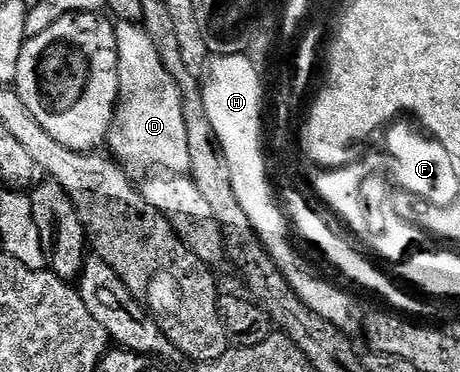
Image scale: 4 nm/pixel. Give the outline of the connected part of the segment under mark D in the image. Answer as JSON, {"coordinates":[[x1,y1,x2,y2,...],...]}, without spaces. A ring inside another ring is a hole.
{"coordinates":[[116,21,114,23,117,36,117,76,119,77,119,101,115,103,115,115,107,133,105,143,110,157,128,171,166,168,173,174,187,174,190,168,188,129,182,112,182,96,174,83,173,77,165,70,161,58,157,54,156,45,149,38,139,22]]}

